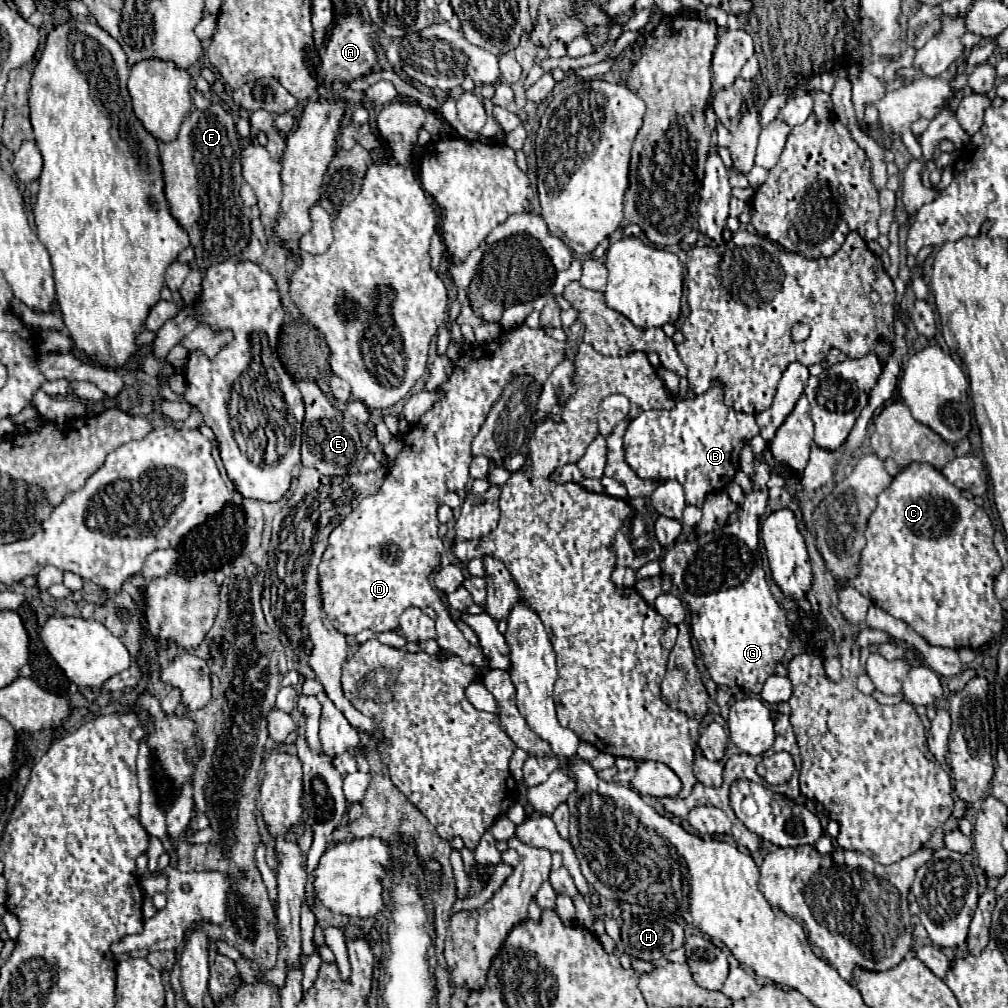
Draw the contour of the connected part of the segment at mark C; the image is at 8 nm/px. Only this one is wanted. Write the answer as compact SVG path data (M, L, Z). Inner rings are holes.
M909 463L903 471L899 471L899 475L893 477L891 485L879 495L877 499L877 507L875 511L871 513L869 521L867 521L867 529L865 529L865 539L867 539L867 545L863 547L861 551L861 559L857 563L857 577L853 577L849 583L861 593L865 595L867 599L871 599L877 607L881 607L883 611L887 611L889 615L905 621L907 625L911 625L923 639L927 639L931 645L939 645L939 647L953 647L953 649L959 649L959 647L971 647L971 649L977 649L981 647L983 643L987 643L989 639L997 637L1003 629L1003 609L999 605L999 599L995 597L995 577L1001 573L1001 559L993 547L993 527L991 527L991 521L985 513L983 507L977 507L973 501L965 499L961 495L961 491L951 485L941 471L937 471L935 467L927 465L927 463Z

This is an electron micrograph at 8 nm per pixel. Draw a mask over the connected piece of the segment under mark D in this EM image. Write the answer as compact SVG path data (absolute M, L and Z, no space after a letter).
M521 323L509 331L503 331L495 341L469 347L457 359L453 359L453 371L445 383L437 389L441 397L433 403L433 407L413 425L403 437L403 449L397 455L393 467L389 469L385 483L373 497L365 497L329 535L327 551L323 553L323 561L319 565L319 587L323 597L323 609L331 621L331 625L345 635L357 635L363 629L371 629L375 633L395 631L399 627L399 617L407 607L433 607L435 611L435 627L437 627L437 643L443 651L455 653L463 657L463 661L471 665L483 665L483 675L489 671L487 659L479 647L473 647L463 633L457 629L451 619L445 603L437 595L437 591L429 583L429 575L439 567L439 557L443 553L443 543L437 535L439 519L437 511L443 505L443 497L453 491L461 493L469 481L469 463L471 443L479 433L483 421L491 407L499 401L505 385L517 375L531 375L539 387L545 385L551 371L565 359L565 341L557 341L549 337L541 327L531 329Z

